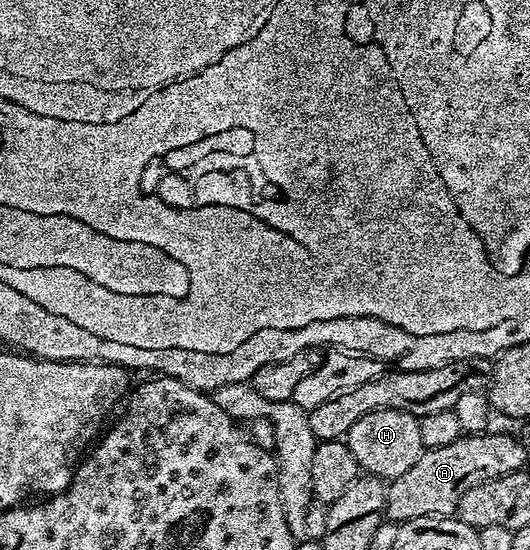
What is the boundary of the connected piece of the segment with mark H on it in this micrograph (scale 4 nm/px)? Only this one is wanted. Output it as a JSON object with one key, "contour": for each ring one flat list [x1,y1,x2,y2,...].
{"contour":[[384,410,366,414,354,422,344,440,363,471,388,482,410,470,425,449,419,417,406,411]]}

